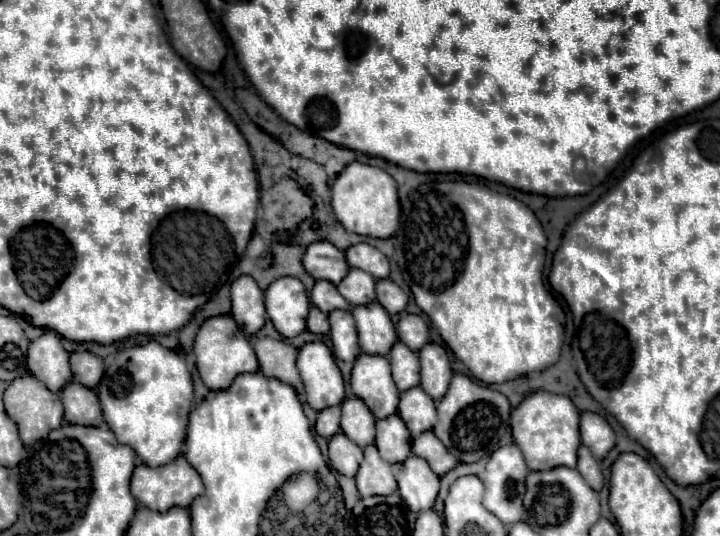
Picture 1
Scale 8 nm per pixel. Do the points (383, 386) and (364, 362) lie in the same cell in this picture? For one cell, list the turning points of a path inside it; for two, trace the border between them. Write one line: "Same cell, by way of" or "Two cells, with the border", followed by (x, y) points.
Same cell, by way of (380, 371)

